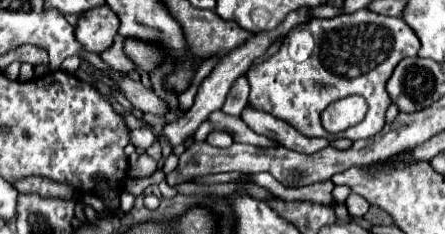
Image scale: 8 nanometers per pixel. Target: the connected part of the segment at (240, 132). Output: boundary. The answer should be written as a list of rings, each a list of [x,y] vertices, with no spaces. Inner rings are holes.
[[[221,109],[215,111],[215,113],[211,113],[207,121],[213,125],[213,129],[229,133],[235,143],[249,143],[249,145],[265,147],[265,149],[267,149],[267,147],[277,147],[277,143],[275,143],[273,139],[251,131],[251,129],[245,125],[245,121],[241,121],[241,117],[227,115],[227,113],[223,113]]]

